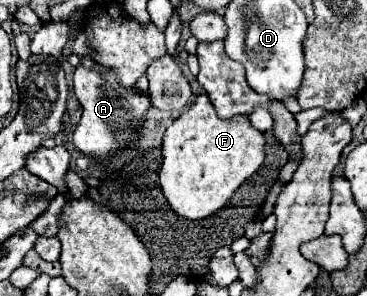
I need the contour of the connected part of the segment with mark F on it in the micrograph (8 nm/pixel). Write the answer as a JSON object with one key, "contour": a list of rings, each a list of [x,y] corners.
{"contour":[[[205,94],[185,110],[165,132],[163,166],[159,172],[161,190],[171,208],[189,220],[215,214],[265,160],[265,136],[255,130],[247,116],[223,120]]]}

